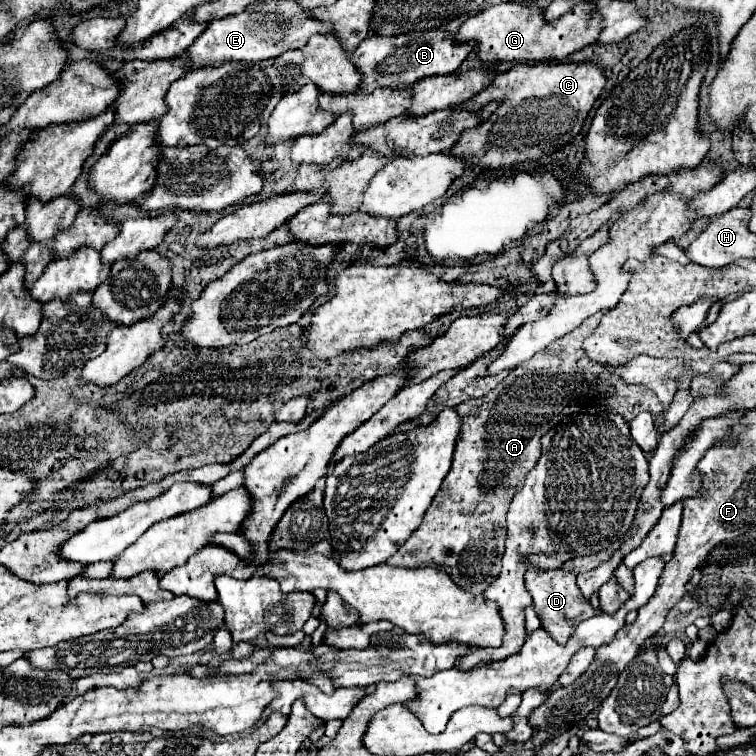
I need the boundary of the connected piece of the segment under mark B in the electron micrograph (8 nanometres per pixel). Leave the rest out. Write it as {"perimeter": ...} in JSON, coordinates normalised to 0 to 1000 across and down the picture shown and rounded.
{"perimeter":[[[565,38],[565,41],[546,41],[525,49],[485,49],[478,60],[462,73],[462,81],[478,97],[478,118],[493,120],[499,115],[517,115],[517,118],[538,118],[549,107],[575,99],[597,99],[612,83],[612,78],[626,67],[626,57],[604,60],[589,38]]]}

